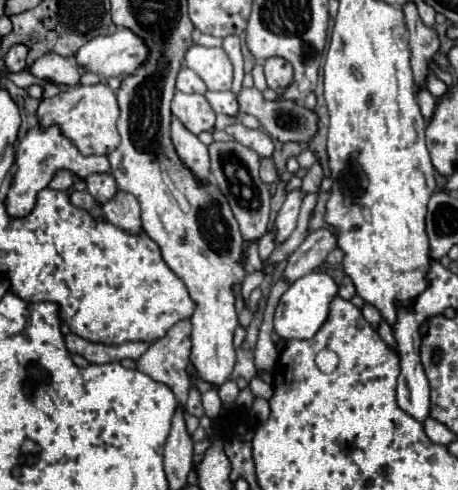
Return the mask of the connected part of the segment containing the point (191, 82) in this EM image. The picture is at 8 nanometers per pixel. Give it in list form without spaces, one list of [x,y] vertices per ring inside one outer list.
[[[181,68],[179,74],[177,74],[177,90],[181,92],[197,92],[197,94],[203,94],[207,88],[205,88],[205,82],[189,68]]]

